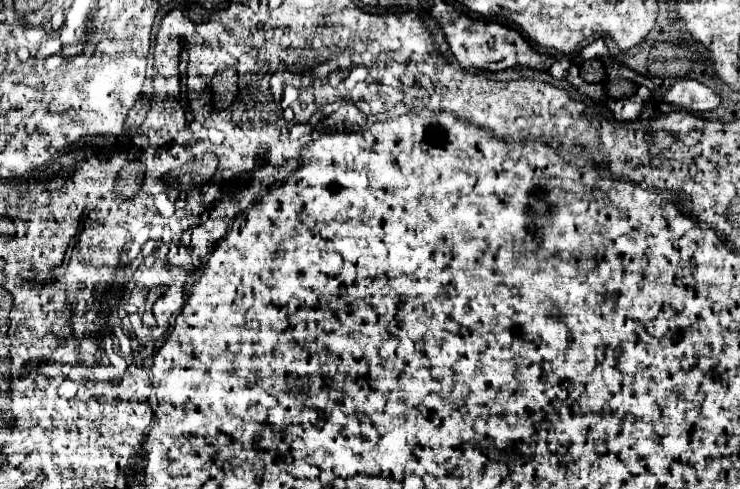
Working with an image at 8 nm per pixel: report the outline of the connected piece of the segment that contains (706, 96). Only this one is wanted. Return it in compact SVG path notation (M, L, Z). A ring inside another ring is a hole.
M678 80L664 96L668 104L680 106L688 112L716 110L722 104L722 98L706 84L698 80Z

